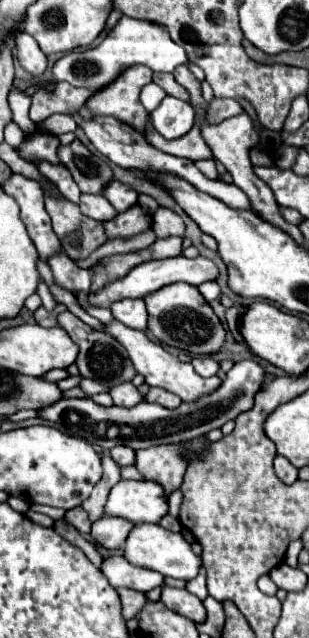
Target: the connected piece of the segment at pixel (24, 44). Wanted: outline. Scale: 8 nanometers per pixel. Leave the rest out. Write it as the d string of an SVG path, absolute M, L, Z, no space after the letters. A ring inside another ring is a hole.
M22 31L16 37L16 49L18 49L18 61L20 65L34 77L40 77L46 69L46 55L40 51L38 43L26 33Z

